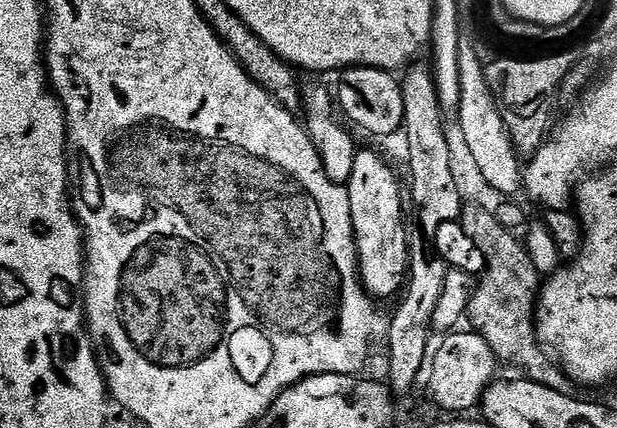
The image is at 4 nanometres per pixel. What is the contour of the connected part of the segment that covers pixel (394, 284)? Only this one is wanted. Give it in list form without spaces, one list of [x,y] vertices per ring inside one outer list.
[[[359,150],[346,184],[358,253],[359,278],[375,298],[390,297],[403,288],[409,268],[407,226],[400,187],[391,167],[372,151]]]

